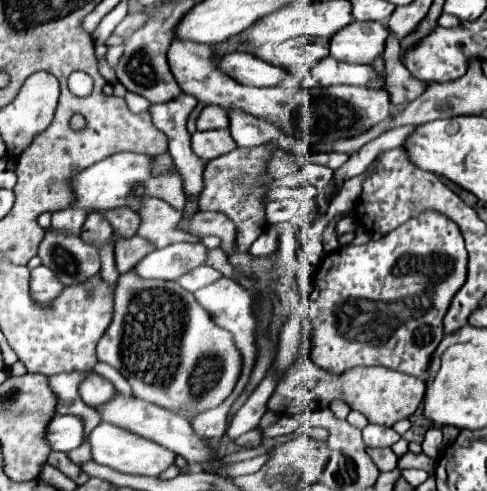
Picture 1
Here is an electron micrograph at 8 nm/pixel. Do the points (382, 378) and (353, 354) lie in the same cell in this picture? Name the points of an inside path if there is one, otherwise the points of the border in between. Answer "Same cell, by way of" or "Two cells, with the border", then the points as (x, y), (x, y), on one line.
Two cells, with the border (315, 364), (337, 374), (347, 372), (347, 370), (357, 366), (384, 366), (385, 368), (395, 369), (397, 372), (407, 373), (422, 379)

